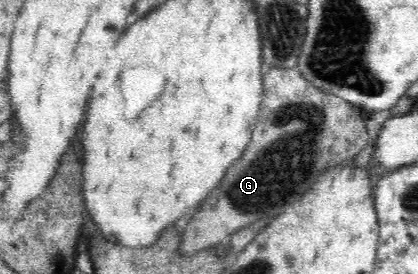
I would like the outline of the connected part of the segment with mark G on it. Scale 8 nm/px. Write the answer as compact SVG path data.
M269 67L266 73L263 73L262 83L262 101L250 141L246 144L242 156L228 167L218 187L212 189L208 196L194 207L180 247L180 251L186 254L216 246L233 233L260 219L272 219L282 209L298 201L330 164L340 164L351 157L355 158L358 152L366 147L365 119L368 113L336 95L314 87L302 77L297 68Z

